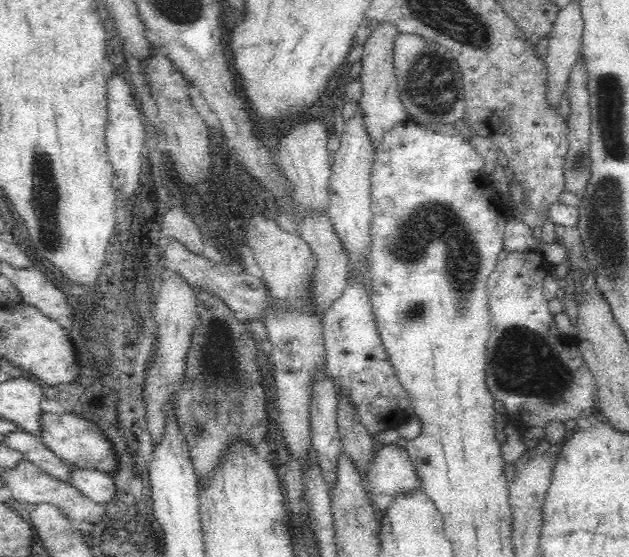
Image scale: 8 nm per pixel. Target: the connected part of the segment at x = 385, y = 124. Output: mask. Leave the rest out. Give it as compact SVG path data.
M388 21L379 22L379 25L372 29L371 34L363 43L362 69L359 74L362 81L362 98L358 102L358 108L364 115L364 125L368 135L372 137L372 145L374 152L379 148L379 144L383 141L384 135L396 124L410 120L408 111L404 108L399 97L396 75L393 69L392 52L394 48L394 40L401 32L398 31L396 25L388 23Z

